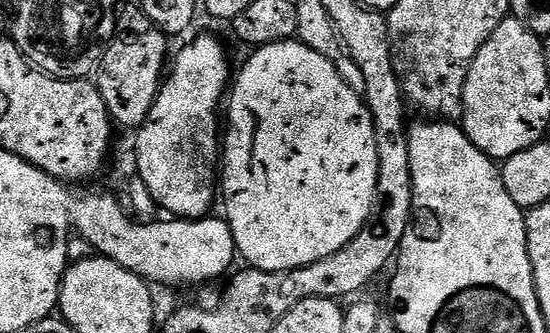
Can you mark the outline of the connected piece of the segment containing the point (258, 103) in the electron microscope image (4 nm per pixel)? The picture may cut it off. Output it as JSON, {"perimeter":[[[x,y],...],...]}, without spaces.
{"perimeter":[[[292,40],[289,42],[278,42],[277,44],[265,44],[258,48],[252,49],[251,54],[247,58],[247,63],[243,67],[238,67],[237,77],[234,79],[233,85],[229,90],[229,102],[231,98],[231,111],[226,111],[225,114],[225,137],[221,142],[221,206],[227,209],[225,213],[225,221],[231,225],[231,231],[233,232],[233,240],[235,241],[235,248],[238,257],[244,258],[248,267],[264,270],[265,272],[285,272],[286,270],[296,270],[302,266],[308,266],[313,264],[317,260],[325,260],[325,256],[333,256],[333,252],[337,252],[341,248],[345,248],[345,244],[349,244],[349,240],[353,240],[353,236],[357,236],[357,232],[361,232],[361,228],[369,220],[371,215],[371,209],[375,206],[375,193],[377,192],[377,136],[375,135],[375,121],[373,116],[369,112],[367,103],[363,101],[361,95],[353,90],[342,79],[341,73],[329,60],[325,58],[320,52],[315,52],[311,48],[307,47],[303,42],[298,40]]]}

